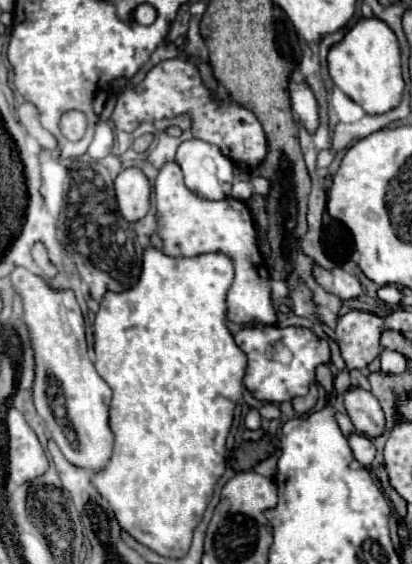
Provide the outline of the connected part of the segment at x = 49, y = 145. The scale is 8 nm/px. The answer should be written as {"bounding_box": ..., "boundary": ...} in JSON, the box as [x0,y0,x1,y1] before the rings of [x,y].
{"bounding_box":[17,103,57,151],"boundary":[[[23,103],[23,105],[19,105],[17,113],[19,113],[19,121],[21,121],[21,125],[23,125],[23,127],[25,127],[25,129],[39,141],[39,145],[41,145],[43,149],[53,151],[53,149],[57,147],[55,137],[51,137],[51,133],[39,123],[39,113],[37,113],[37,109],[35,109],[31,103]]]}

